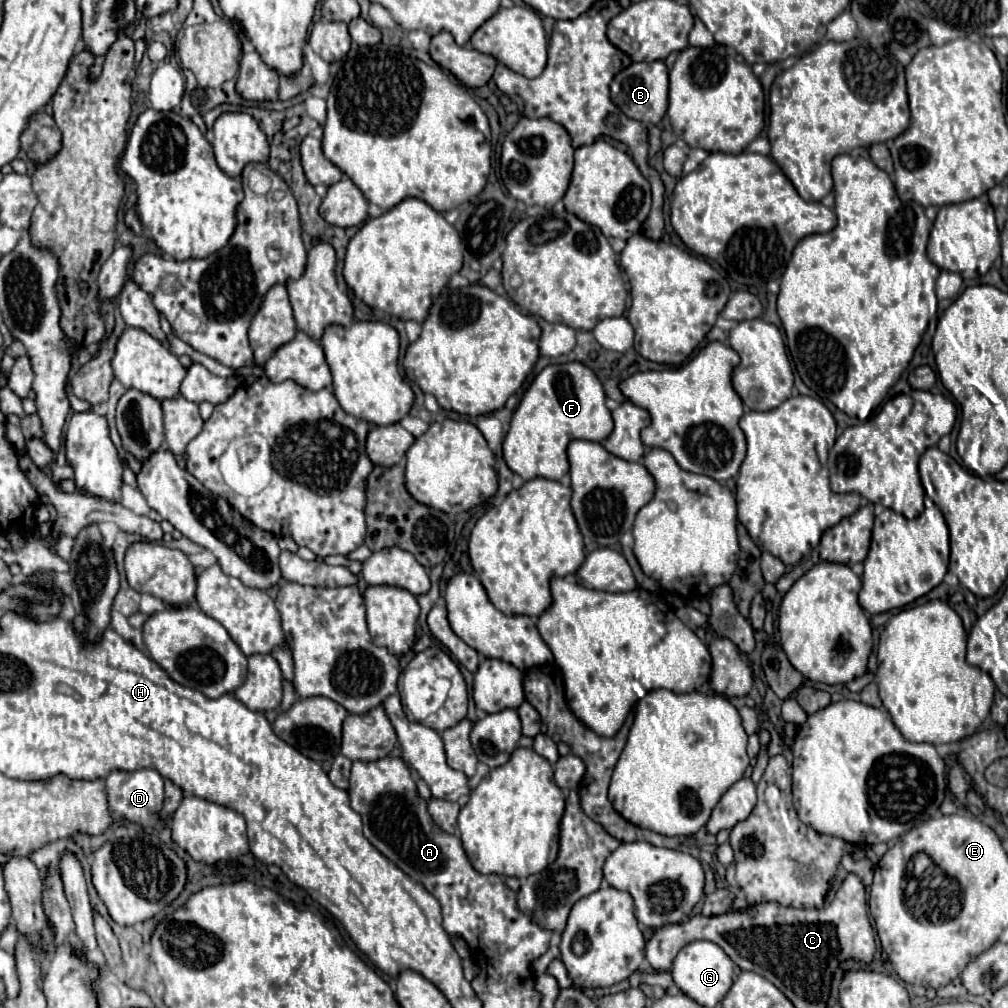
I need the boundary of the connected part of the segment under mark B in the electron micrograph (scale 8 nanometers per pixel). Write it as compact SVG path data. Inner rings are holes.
M661 60L633 62L629 68L621 70L611 82L611 100L629 118L643 124L659 124L667 112L667 86L667 66Z

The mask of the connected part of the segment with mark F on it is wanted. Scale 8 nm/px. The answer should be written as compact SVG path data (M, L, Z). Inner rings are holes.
M567 362L567 364L551 364L543 368L531 386L527 388L523 400L519 402L513 418L511 418L511 428L505 436L503 442L503 458L507 466L519 474L523 480L537 478L539 474L549 480L561 480L563 474L569 470L567 462L567 444L571 440L593 440L593 442L603 442L613 428L613 418L611 412L605 406L605 392L597 376L585 368L581 362Z

